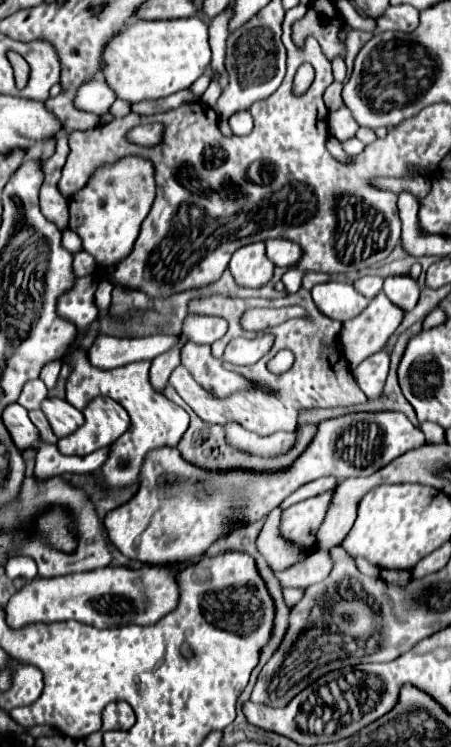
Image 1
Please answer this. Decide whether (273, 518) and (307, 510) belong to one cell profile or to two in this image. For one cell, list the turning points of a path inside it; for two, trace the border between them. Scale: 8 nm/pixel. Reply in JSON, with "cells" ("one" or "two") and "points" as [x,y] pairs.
{"cells":"two","points":[[283,510],[278,530],[280,532],[281,538],[285,540],[286,543],[296,544],[306,551],[310,551],[311,549],[315,550]]}

